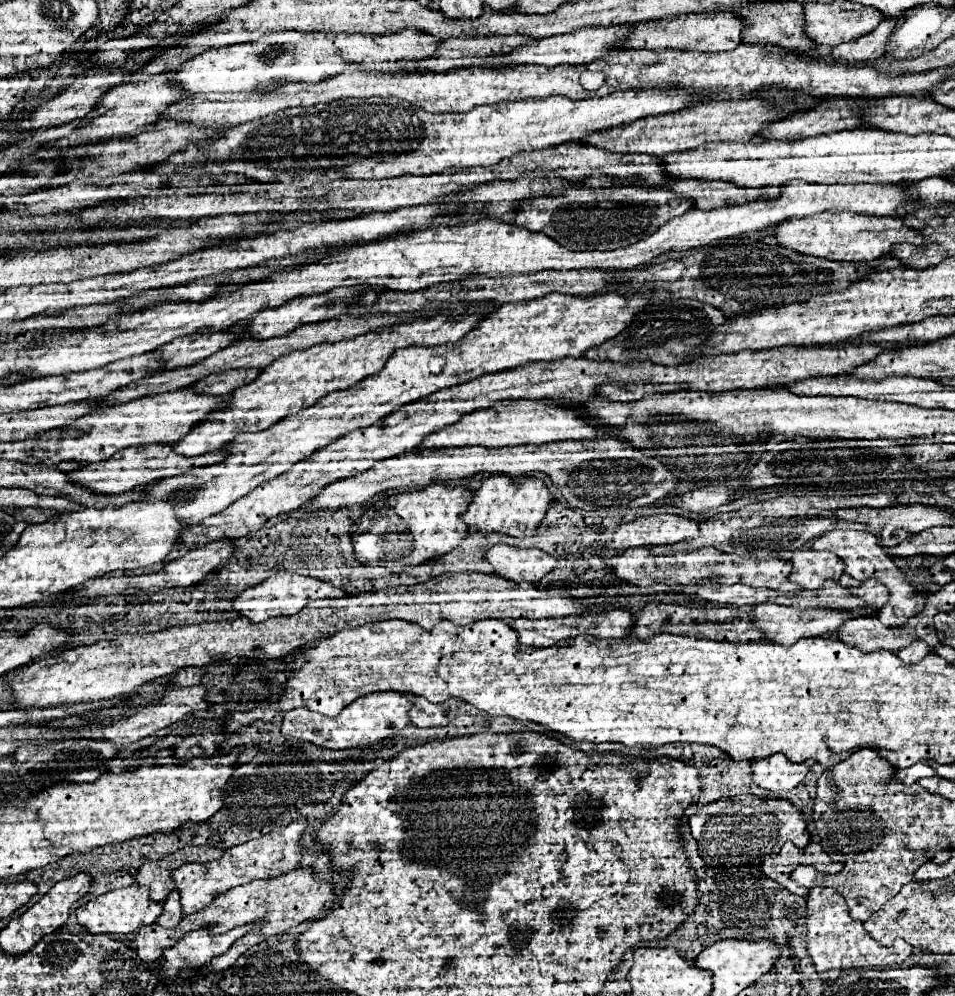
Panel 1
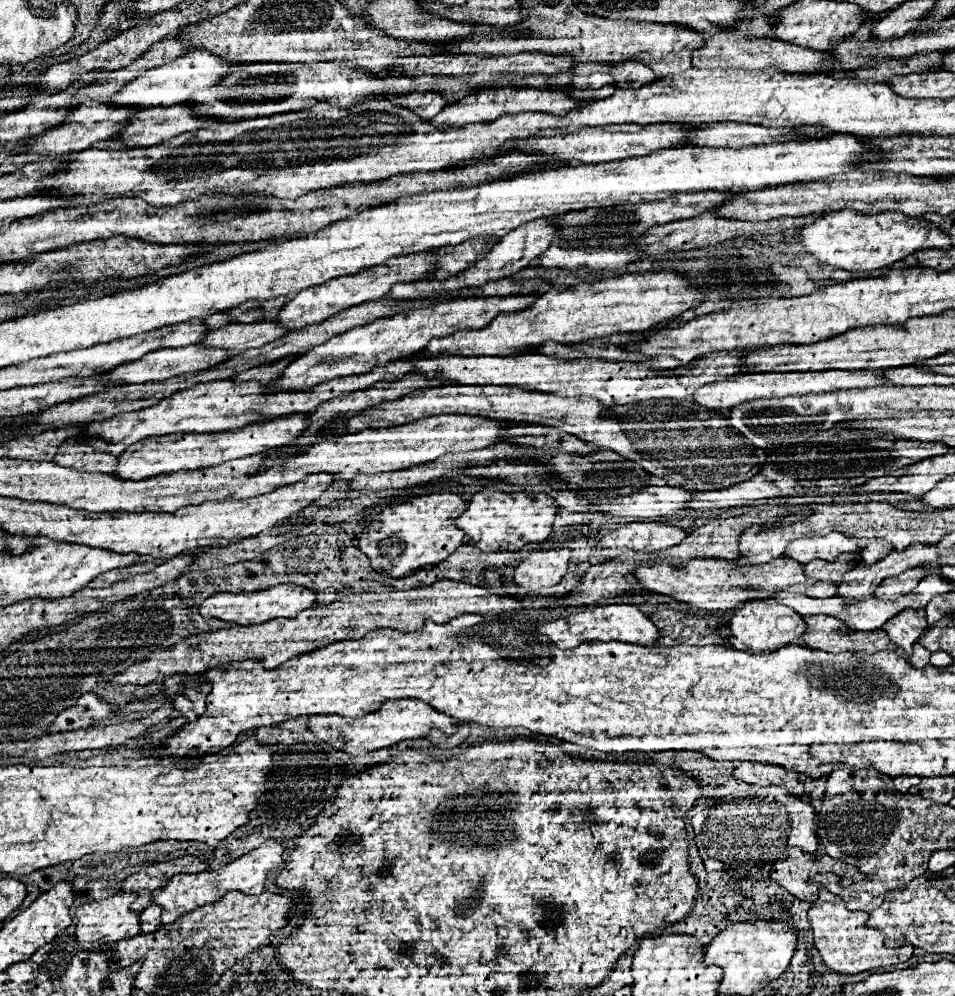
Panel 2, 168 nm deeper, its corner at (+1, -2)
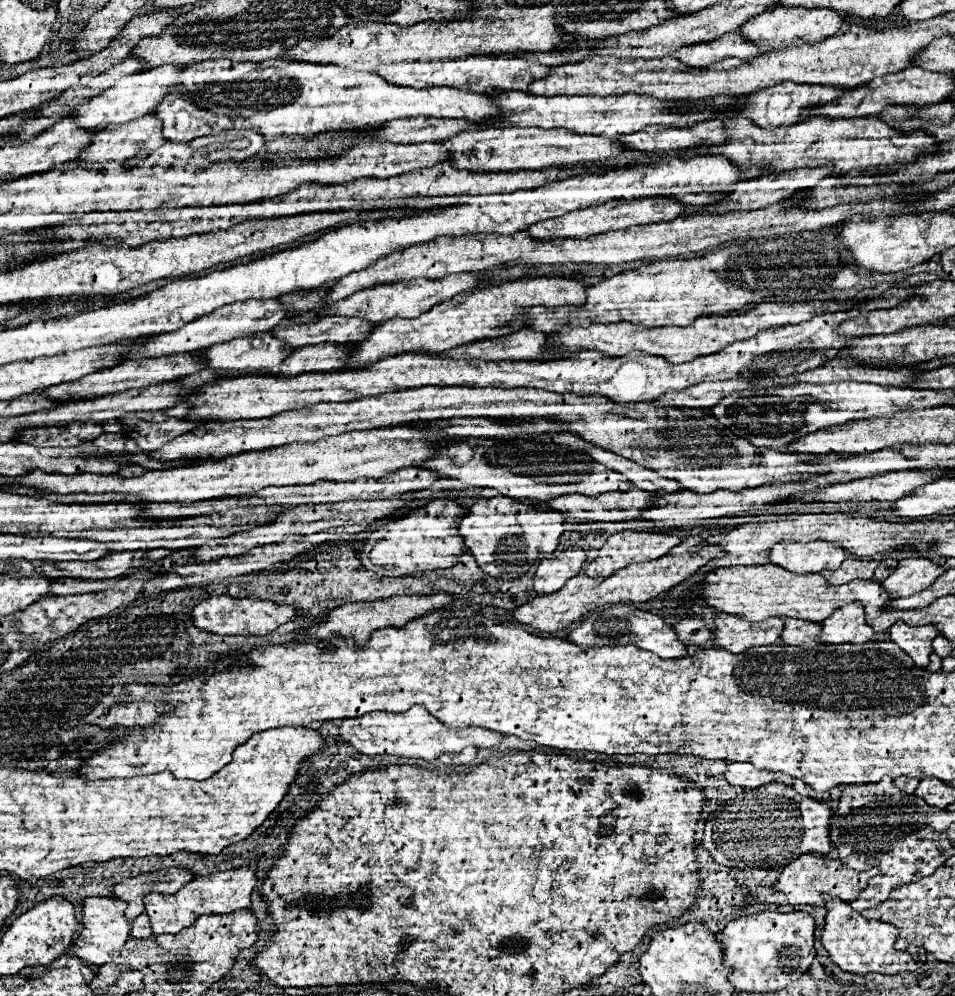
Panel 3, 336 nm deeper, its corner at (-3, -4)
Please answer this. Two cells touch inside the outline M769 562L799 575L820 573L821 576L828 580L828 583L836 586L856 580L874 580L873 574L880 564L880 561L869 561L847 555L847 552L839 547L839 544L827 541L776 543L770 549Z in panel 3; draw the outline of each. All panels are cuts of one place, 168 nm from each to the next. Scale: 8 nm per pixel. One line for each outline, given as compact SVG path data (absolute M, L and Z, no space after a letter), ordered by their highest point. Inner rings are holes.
M827 541L809 543L776 543L769 552L769 562L786 571L806 575L820 573L825 569L835 570L846 559L847 552Z
M847 555L840 567L835 570L820 571L828 583L832 585L843 585L856 580L874 580L873 574L879 567L880 561L864 560L854 558L852 555Z

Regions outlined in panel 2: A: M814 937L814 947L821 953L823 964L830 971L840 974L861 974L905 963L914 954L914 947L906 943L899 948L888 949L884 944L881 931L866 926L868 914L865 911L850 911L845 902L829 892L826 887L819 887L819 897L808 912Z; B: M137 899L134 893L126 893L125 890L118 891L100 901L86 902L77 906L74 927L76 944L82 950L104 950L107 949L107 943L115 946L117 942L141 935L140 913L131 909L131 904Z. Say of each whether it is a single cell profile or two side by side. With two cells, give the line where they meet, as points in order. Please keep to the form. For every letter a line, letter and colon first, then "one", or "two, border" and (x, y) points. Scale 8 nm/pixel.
A: one
B: one

